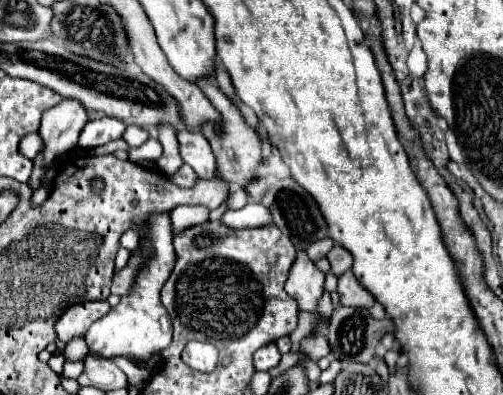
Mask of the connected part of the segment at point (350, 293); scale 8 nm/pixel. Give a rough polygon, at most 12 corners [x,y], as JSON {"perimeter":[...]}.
{"perimeter":[[352,270],[338,278],[340,304],[370,308],[376,298]]}

